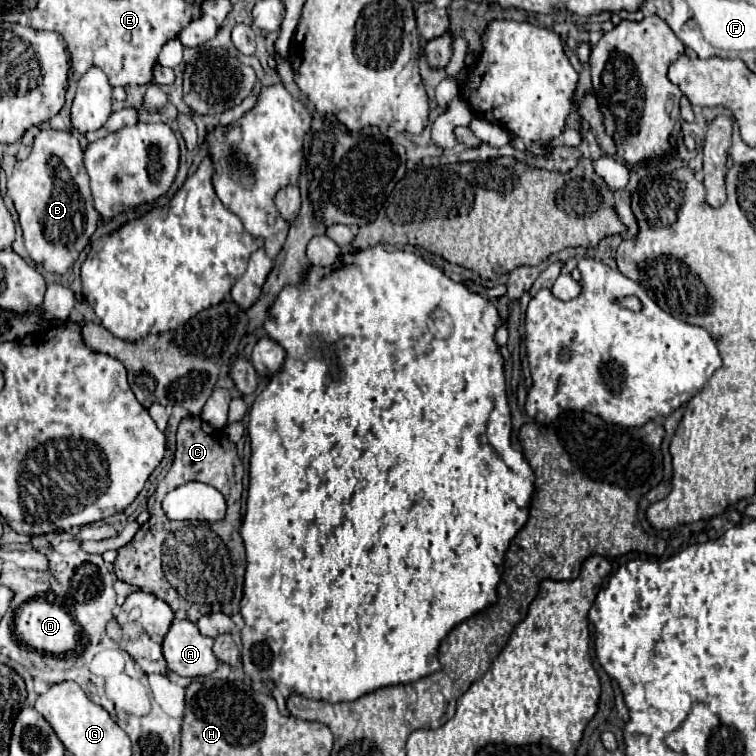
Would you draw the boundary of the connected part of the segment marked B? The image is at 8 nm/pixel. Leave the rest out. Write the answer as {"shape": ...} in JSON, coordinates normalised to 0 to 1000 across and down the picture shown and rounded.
{"shape":[[[54,171],[41,205],[25,213],[9,237],[9,258],[20,269],[33,329],[41,343],[67,361],[86,361],[118,321],[131,292],[123,276],[118,231],[110,218],[110,197],[102,179],[97,173]]]}

